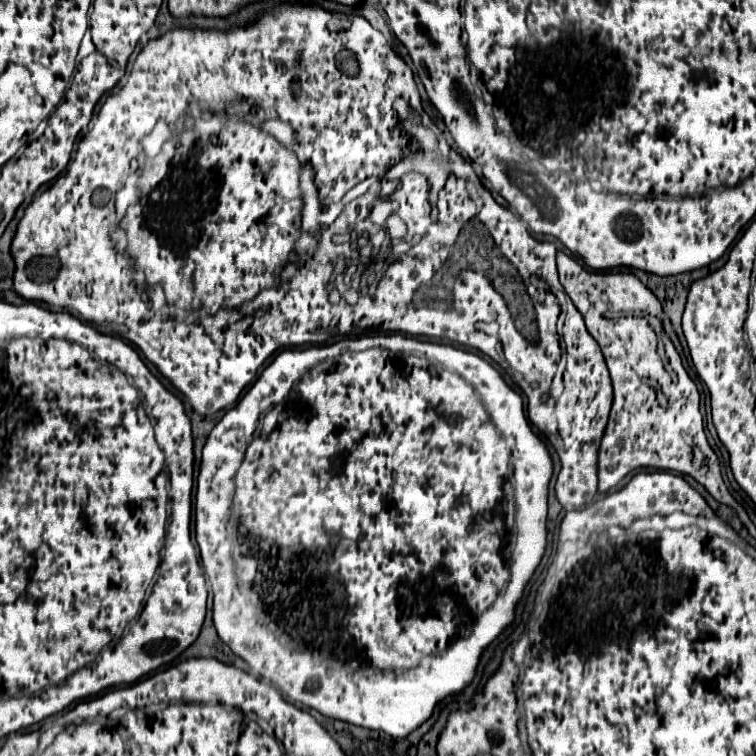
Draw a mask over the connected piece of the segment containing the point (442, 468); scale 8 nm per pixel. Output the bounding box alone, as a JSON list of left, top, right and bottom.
[195,334,553,738]

